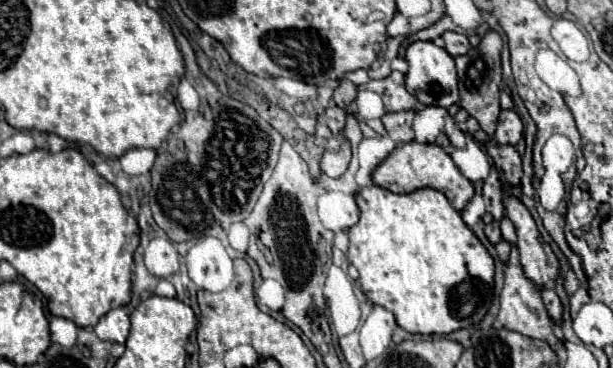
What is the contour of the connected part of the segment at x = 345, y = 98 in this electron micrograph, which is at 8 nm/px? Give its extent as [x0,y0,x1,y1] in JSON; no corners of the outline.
[333,79,357,107]

